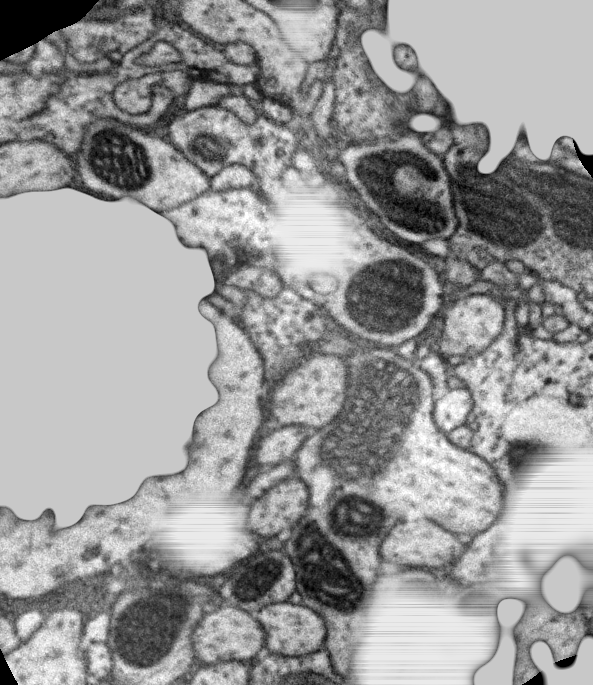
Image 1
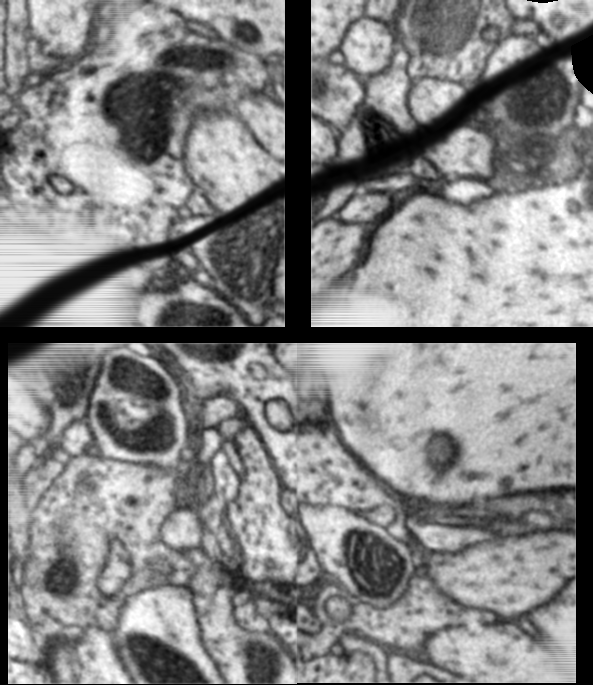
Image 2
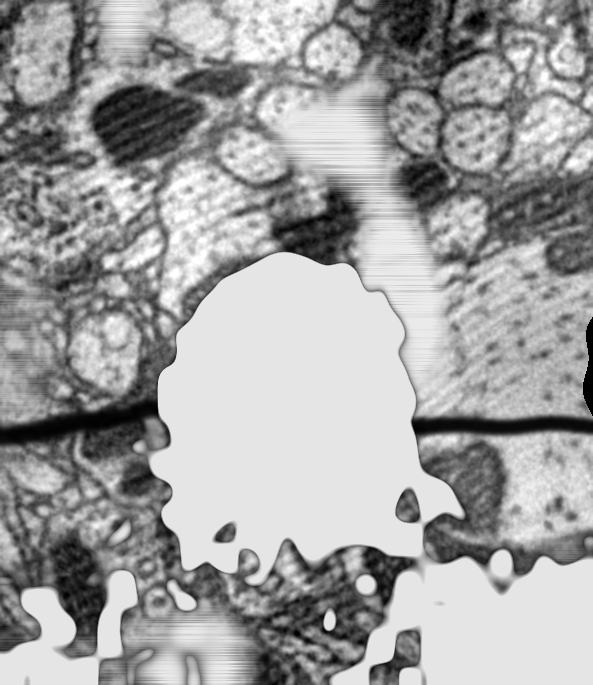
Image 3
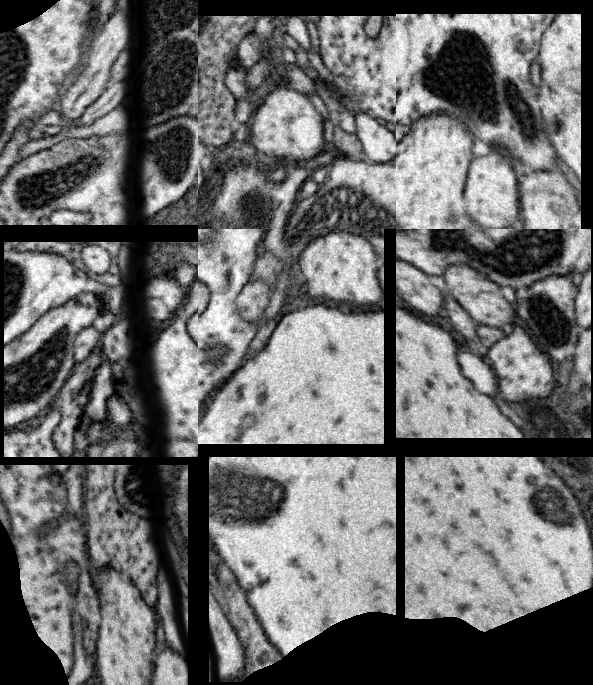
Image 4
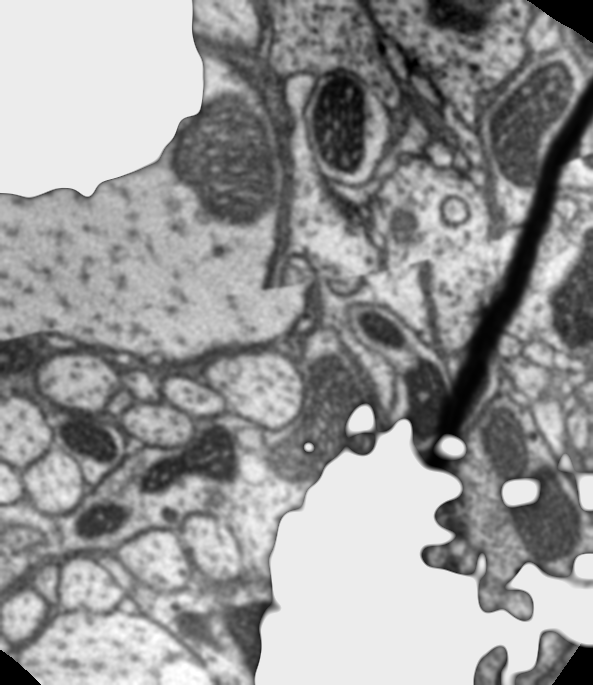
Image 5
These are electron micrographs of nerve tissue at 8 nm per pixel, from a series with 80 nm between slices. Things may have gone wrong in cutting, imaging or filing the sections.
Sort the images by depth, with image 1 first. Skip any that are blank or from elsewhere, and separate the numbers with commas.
1, 2, 4, 3, 5

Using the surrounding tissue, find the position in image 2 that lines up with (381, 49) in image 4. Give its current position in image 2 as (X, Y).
(90, 187)

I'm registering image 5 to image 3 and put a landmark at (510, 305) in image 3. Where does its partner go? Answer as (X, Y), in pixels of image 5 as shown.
(47, 298)

